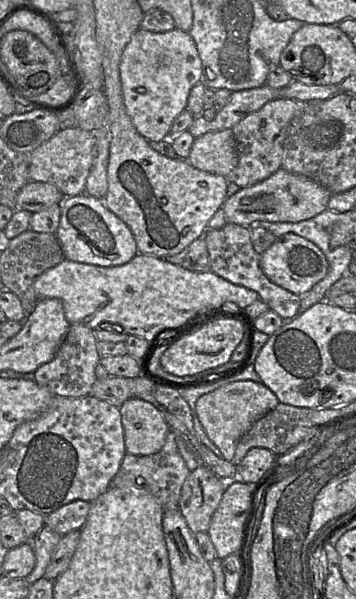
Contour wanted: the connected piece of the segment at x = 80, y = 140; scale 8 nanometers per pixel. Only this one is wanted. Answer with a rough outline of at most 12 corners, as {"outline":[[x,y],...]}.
{"outline":[[60,129],[29,154],[29,180],[85,191],[91,131]]}

